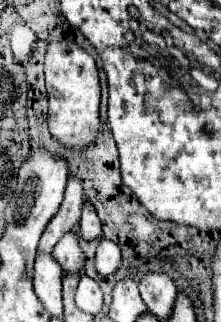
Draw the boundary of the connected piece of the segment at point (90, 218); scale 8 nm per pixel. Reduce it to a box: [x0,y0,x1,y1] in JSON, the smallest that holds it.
[81,205,101,241]

